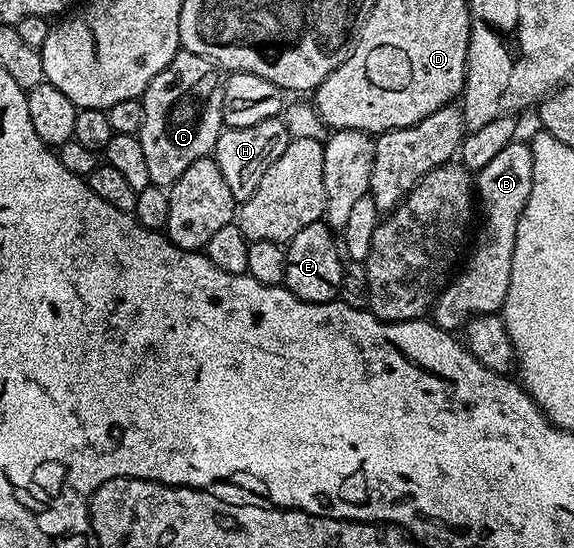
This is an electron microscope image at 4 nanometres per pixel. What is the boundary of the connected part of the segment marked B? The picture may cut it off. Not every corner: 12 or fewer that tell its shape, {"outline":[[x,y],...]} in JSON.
{"outline":[[514,140],[475,175],[484,223],[431,321],[456,332],[503,311],[532,147]]}

